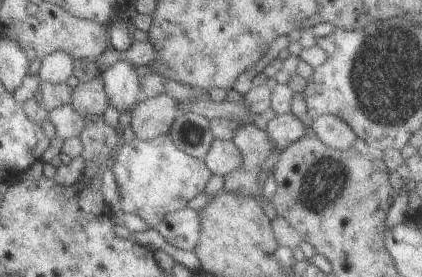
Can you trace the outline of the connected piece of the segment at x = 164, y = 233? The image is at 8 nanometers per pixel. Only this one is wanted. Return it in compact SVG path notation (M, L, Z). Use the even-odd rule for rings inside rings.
M189 207L168 212L153 229L173 248L191 251L200 231L198 212Z

